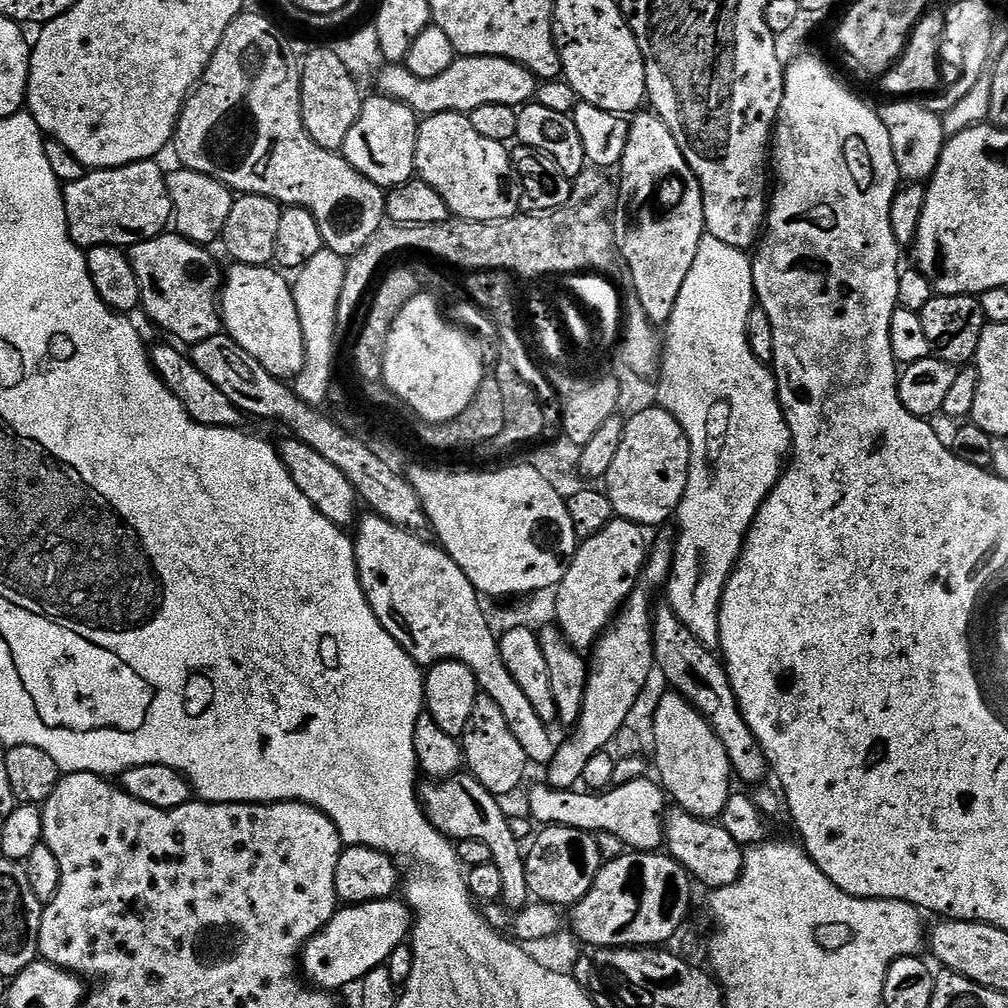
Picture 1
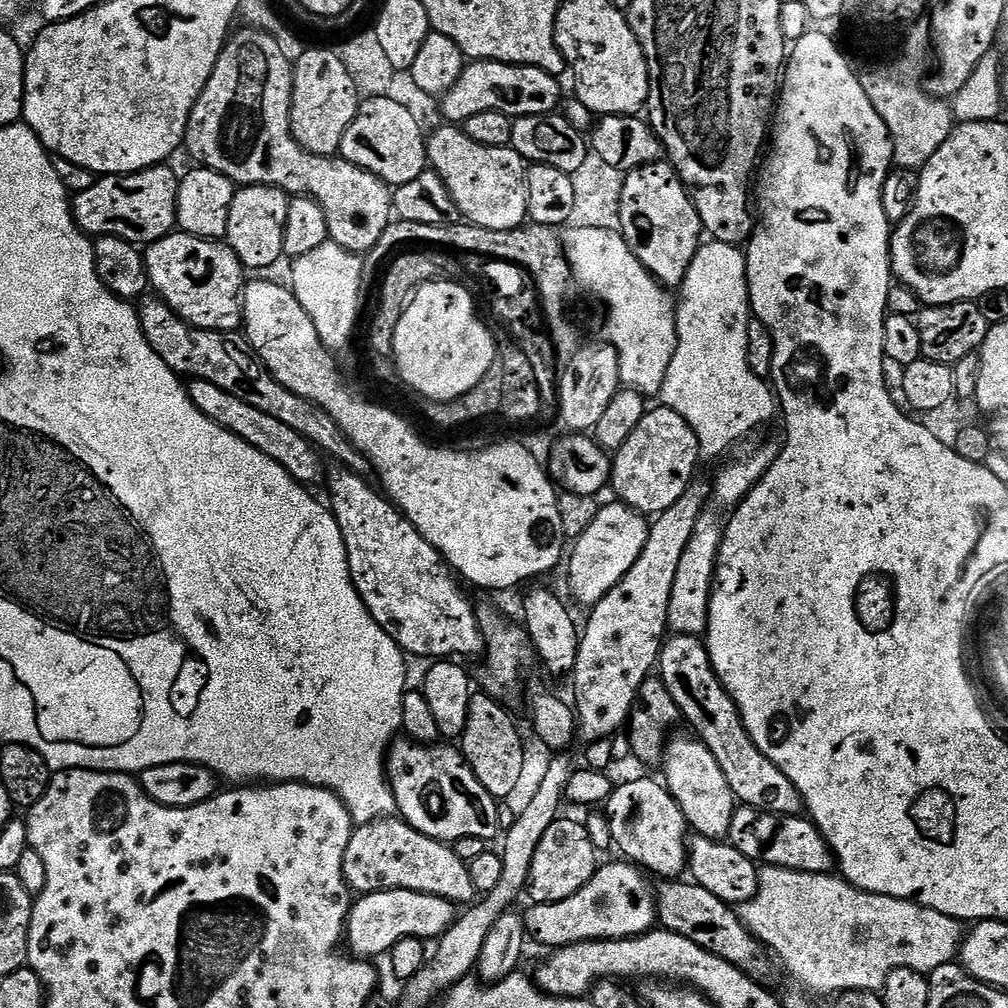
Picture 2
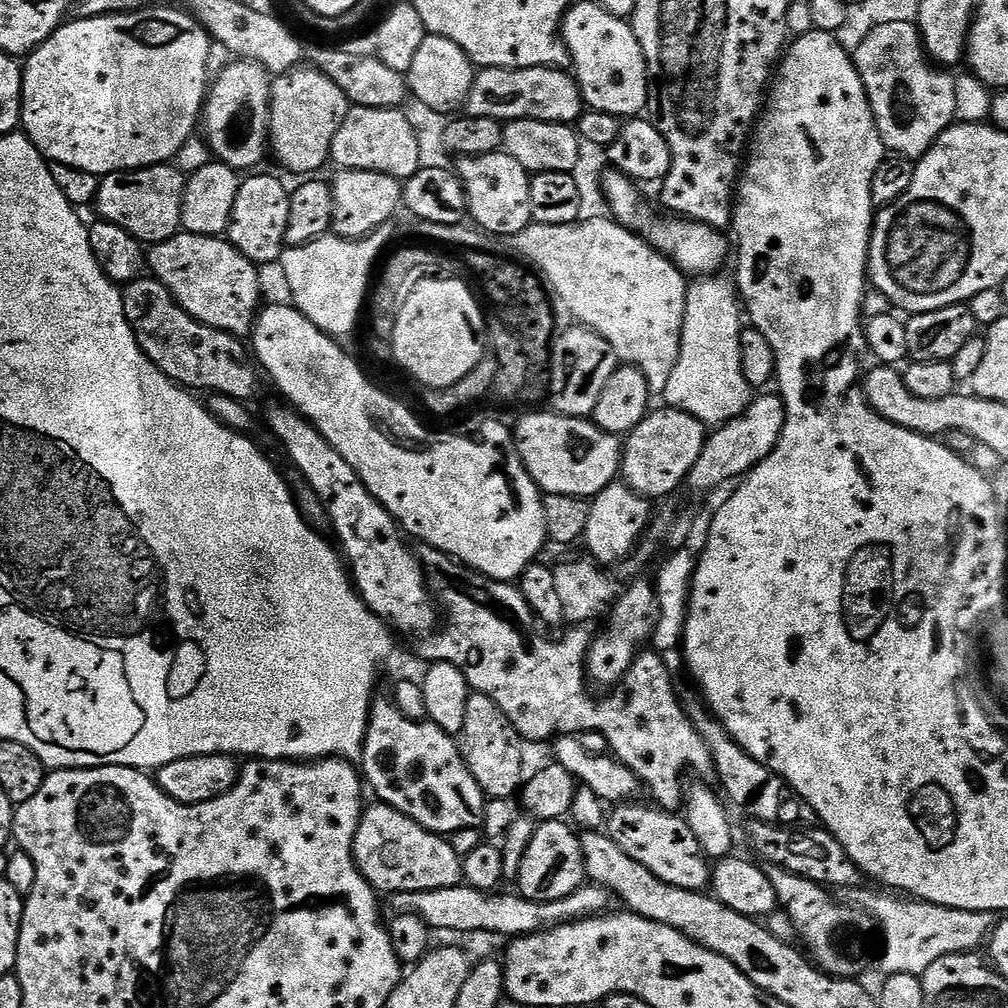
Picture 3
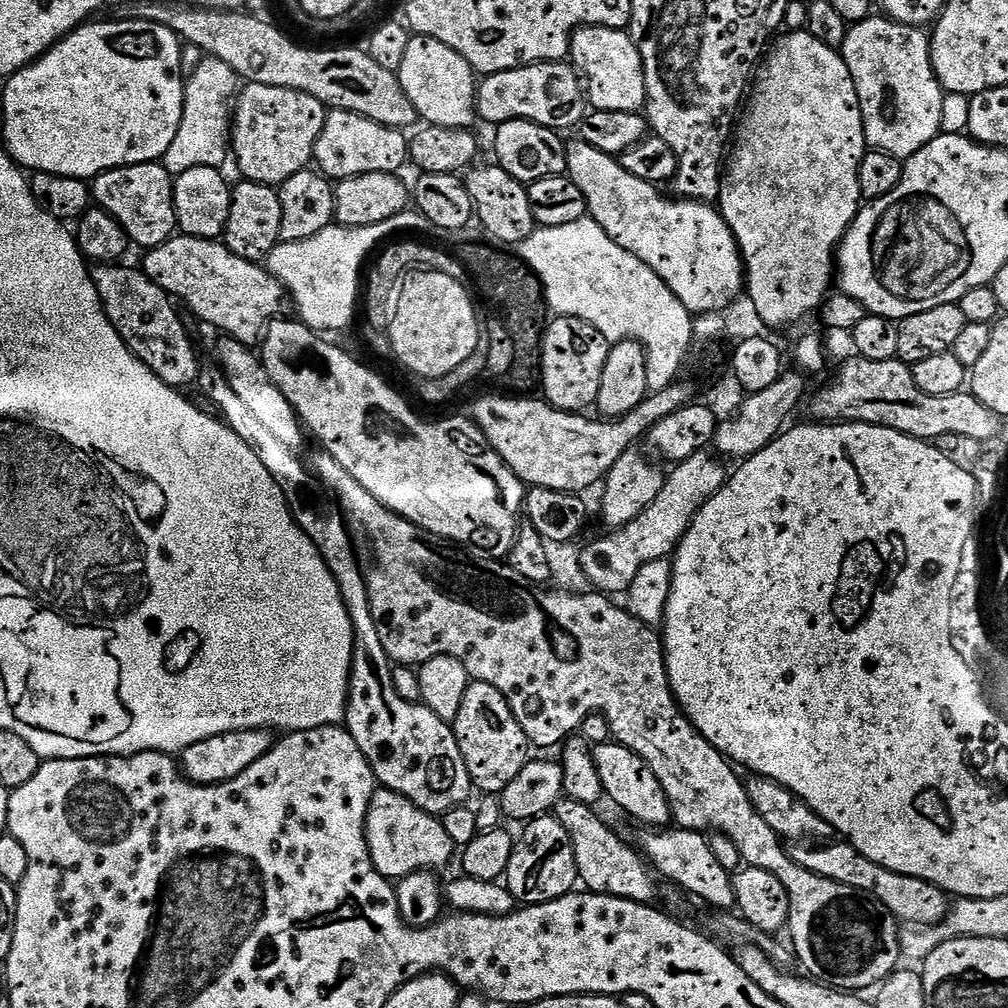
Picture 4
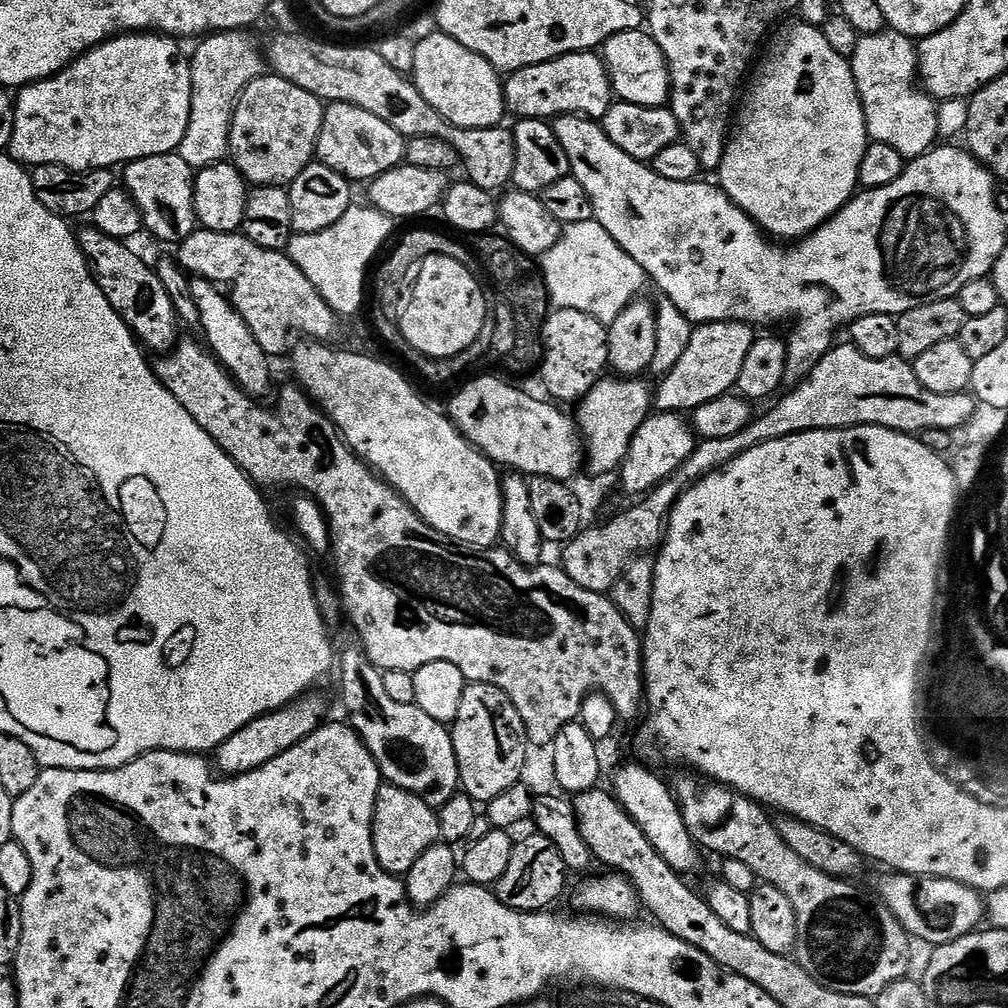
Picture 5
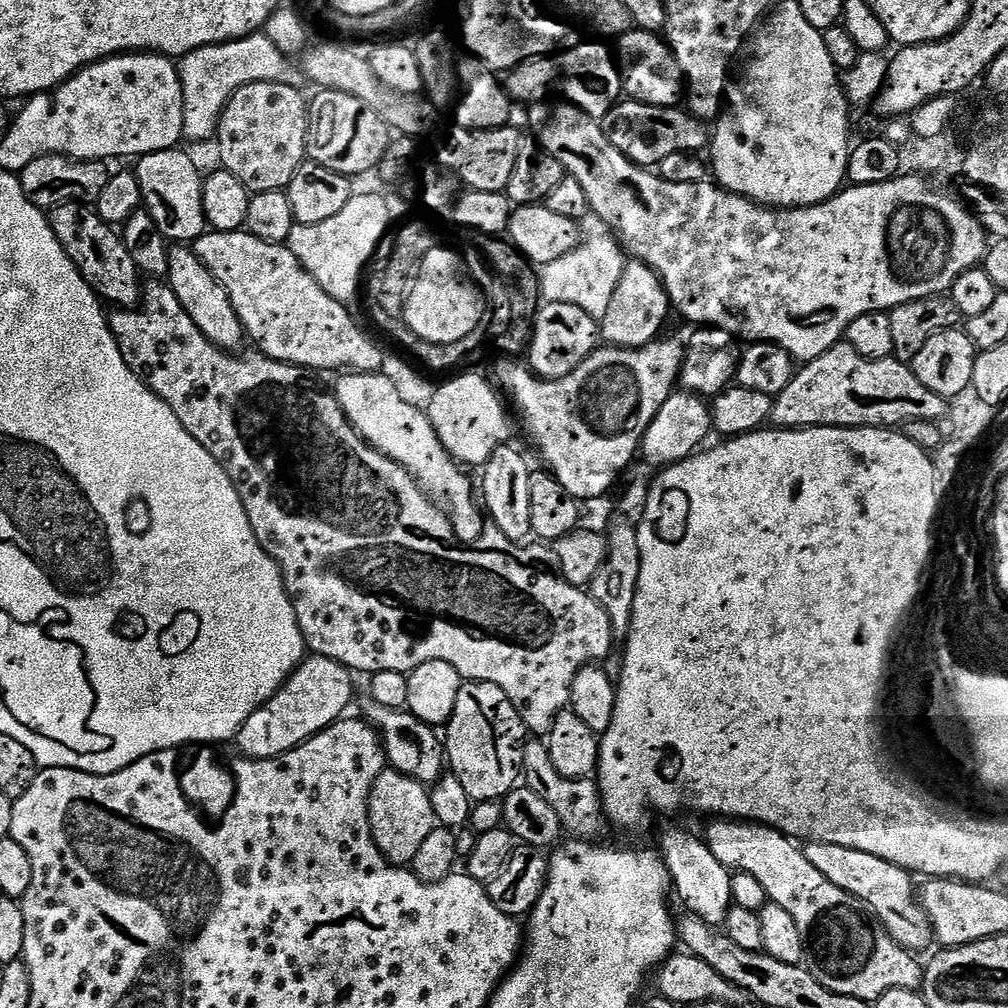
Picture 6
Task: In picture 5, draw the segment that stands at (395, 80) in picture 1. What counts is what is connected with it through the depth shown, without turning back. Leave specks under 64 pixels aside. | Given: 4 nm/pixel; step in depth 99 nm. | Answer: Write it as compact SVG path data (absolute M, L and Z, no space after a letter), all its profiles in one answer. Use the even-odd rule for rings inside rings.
M595 51L571 52L569 56L560 56L558 59L550 62L531 64L522 70L511 73L503 81L503 86L505 109L511 115L513 112L513 117L526 120L551 121L555 117L571 114L600 122L603 121L608 109L614 103L612 84L608 80L608 69L605 68L603 59Z

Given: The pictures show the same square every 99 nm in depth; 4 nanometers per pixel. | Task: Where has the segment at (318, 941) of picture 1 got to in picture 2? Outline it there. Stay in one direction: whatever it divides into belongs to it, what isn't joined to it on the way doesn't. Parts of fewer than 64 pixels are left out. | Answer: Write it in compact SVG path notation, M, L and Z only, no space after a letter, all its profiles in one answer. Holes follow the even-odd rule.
M386 890L385 892L370 892L361 895L359 899L353 903L350 911L348 911L348 922L346 925L346 948L353 957L356 958L373 958L372 956L380 956L391 953L392 948L398 942L402 942L402 938L418 938L425 942L435 941L443 936L445 930L455 922L458 915L457 905L451 904L446 898L441 896L431 896L430 894L422 894L414 890Z

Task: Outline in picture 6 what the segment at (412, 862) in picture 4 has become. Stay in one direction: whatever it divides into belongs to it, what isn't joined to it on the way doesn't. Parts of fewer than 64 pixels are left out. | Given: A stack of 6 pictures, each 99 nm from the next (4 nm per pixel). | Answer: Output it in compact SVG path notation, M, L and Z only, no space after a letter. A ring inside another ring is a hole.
M391 766L385 767L384 772L378 774L374 782L368 796L368 817L378 850L391 864L397 866L411 865L422 842L426 842L427 836L438 827L431 791Z

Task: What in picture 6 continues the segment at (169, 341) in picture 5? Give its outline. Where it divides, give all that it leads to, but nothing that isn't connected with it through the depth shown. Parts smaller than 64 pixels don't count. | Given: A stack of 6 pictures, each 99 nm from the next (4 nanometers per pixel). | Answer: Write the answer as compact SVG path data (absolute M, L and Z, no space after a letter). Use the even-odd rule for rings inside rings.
M59 204L47 213L52 223L58 242L62 242L62 250L78 266L82 278L100 297L101 301L121 309L134 308L142 300L142 274L130 258L130 250L126 250L121 233L96 213L95 207L87 204Z

